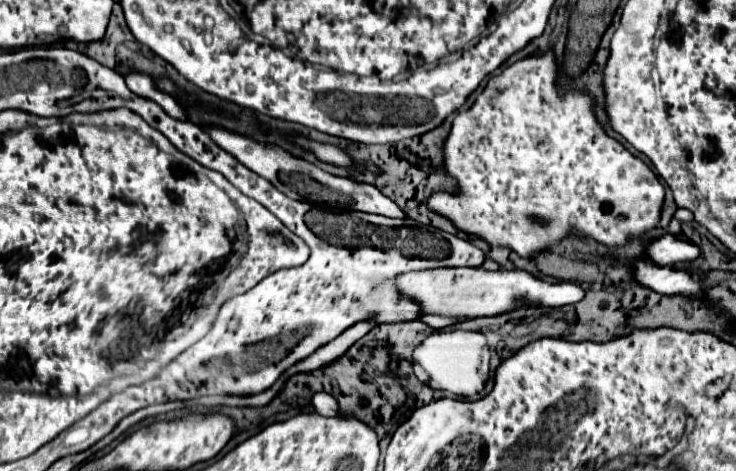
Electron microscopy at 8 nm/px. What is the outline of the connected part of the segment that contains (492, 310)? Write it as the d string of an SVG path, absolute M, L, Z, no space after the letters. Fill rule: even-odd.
M434 268L434 270L402 274L398 278L398 286L402 294L422 304L426 314L466 316L466 318L504 314L508 310L522 308L524 306L522 300L530 300L534 306L558 308L566 304L576 304L584 298L584 290L576 282L548 284L524 270L488 272L482 268ZM516 298L522 298L522 300L516 300Z

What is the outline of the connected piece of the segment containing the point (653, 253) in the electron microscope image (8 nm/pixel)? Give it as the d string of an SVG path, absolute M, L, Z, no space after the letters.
M664 234L664 236L654 238L650 244L644 246L644 252L652 262L660 266L690 262L700 256L698 246L694 246L692 242L684 238L676 238L674 234Z

